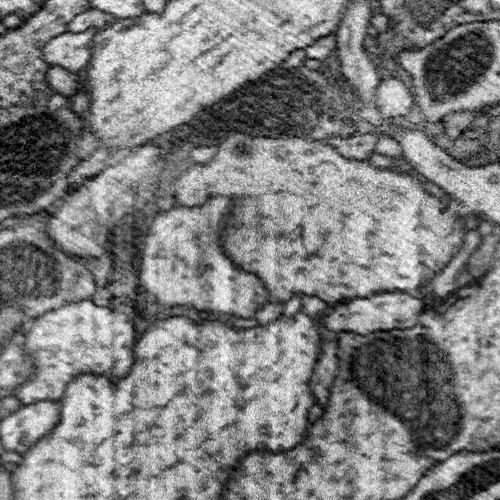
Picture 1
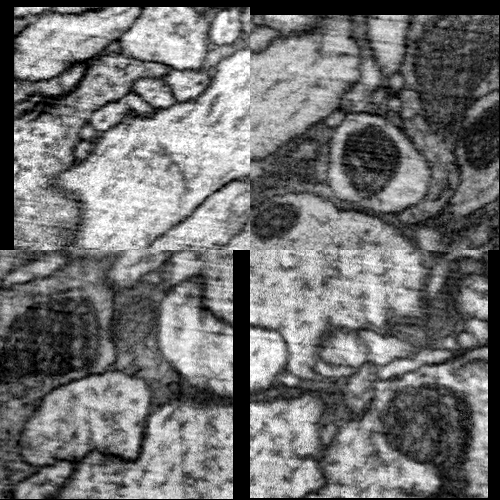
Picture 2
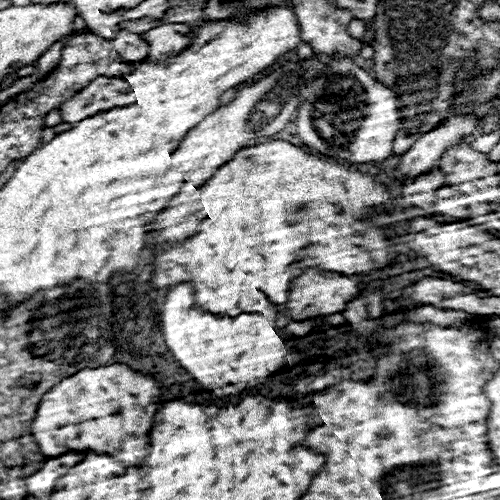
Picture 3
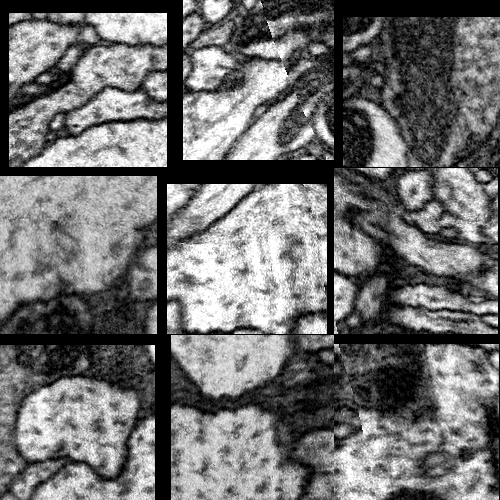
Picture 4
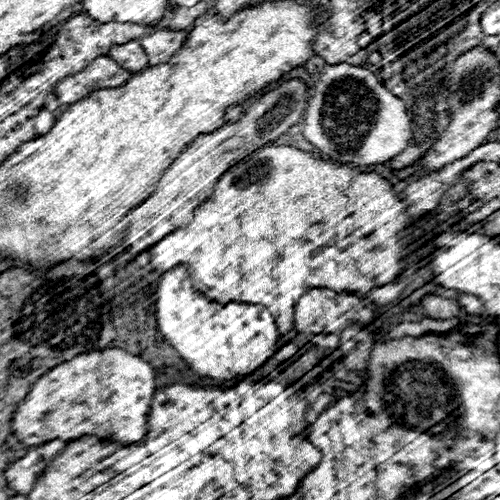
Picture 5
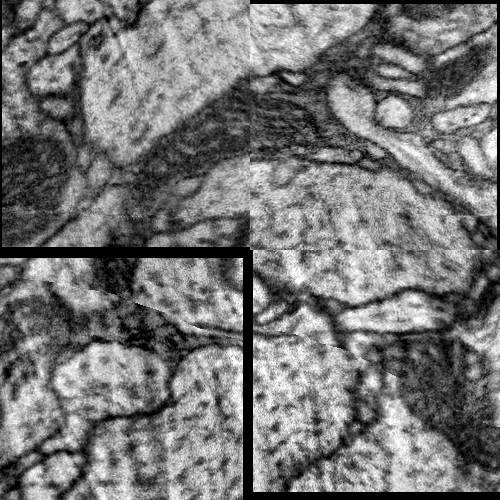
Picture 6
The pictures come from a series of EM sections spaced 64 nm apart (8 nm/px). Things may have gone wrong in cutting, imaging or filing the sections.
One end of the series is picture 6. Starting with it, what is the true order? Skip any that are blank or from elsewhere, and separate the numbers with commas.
6, 1, 2, 5, 3, 4

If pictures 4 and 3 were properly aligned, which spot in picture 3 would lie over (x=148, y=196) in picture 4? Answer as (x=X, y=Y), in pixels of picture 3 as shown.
(x=163, y=188)

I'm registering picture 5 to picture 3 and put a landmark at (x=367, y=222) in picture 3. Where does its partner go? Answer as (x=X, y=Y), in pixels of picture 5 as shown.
(x=370, y=233)

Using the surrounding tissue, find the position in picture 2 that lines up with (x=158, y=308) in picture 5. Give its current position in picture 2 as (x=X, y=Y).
(x=159, y=332)

